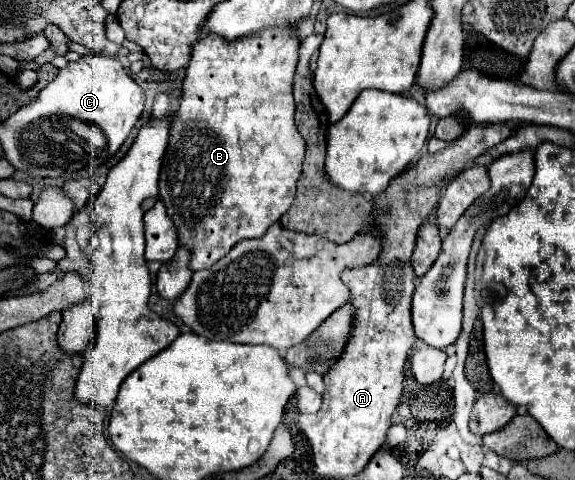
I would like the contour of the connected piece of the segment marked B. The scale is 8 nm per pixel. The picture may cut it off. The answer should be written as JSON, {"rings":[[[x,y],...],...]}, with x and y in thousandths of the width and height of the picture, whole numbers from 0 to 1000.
{"rings":[[[464,60],[454,73],[437,73],[423,77],[409,90],[395,90],[377,73],[357,73],[357,81],[336,90],[332,106],[332,127],[322,144],[322,165],[315,181],[315,210],[311,210],[311,231],[297,256],[294,273],[294,302],[287,315],[283,331],[283,352],[280,352],[280,373],[277,373],[277,410],[287,423],[290,448],[301,456],[304,477],[308,477],[308,498],[311,510],[332,523],[332,544],[329,560],[332,565],[350,565],[367,556],[374,544],[381,544],[388,531],[398,527],[398,519],[423,502],[423,498],[443,498],[461,490],[461,481],[482,465],[496,440],[506,431],[513,415],[513,381],[523,365],[523,340],[527,340],[527,319],[530,319],[530,298],[527,285],[513,269],[510,235],[513,235],[513,215],[510,215],[510,156],[513,140],[520,127],[520,81],[517,81],[517,60]]]}

